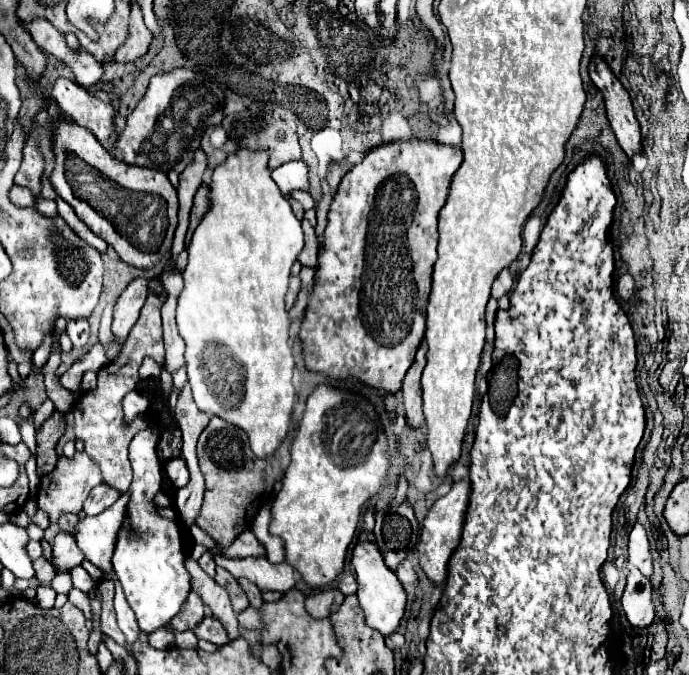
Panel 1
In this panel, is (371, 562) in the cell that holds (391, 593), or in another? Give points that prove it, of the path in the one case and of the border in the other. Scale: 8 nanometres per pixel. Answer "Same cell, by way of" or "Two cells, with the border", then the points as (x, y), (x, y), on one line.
Same cell, by way of (375, 579)

